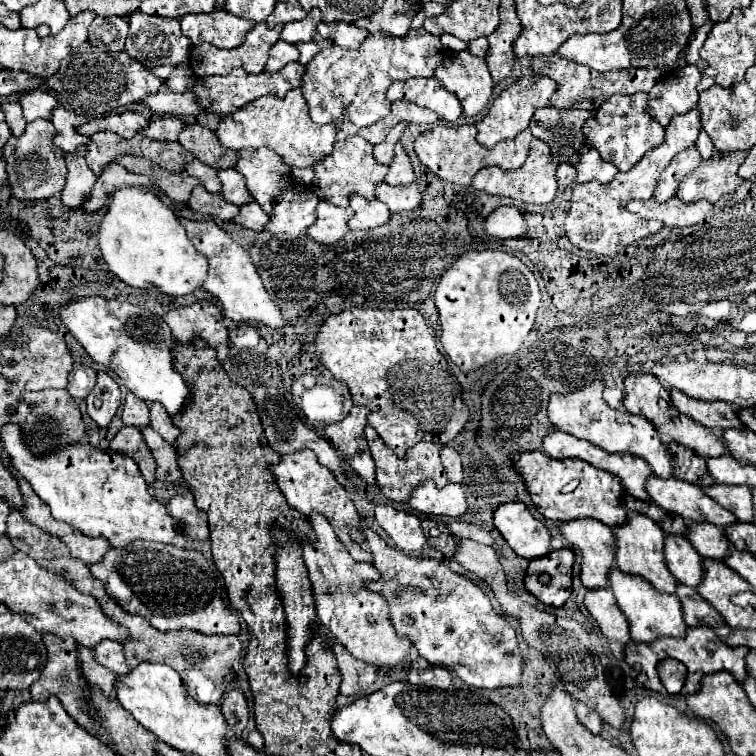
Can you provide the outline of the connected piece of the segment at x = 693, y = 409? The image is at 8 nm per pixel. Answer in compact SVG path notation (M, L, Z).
M670 390L672 404L678 412L690 416L698 424L710 428L710 430L744 430L746 426L738 418L738 408L728 406L726 402L700 402L696 398L688 398L686 394L680 394L678 390Z

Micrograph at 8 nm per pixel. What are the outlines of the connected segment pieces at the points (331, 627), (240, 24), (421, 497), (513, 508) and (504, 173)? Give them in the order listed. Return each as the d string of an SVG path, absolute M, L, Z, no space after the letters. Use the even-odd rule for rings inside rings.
M312 514L308 520L316 532L316 542L306 544L302 548L302 556L310 574L320 624L350 654L354 654L354 658L386 670L396 668L406 660L412 642L408 642L408 638L396 636L396 630L388 614L388 602L384 600L384 596L380 598L378 592L366 588L366 582L380 580L380 572L372 564L352 560L352 556L338 540L338 536L334 534L332 526L324 516Z
M212 10L208 14L186 14L180 18L182 34L190 38L192 46L210 42L218 48L236 48L244 40L244 34L254 26L248 18L236 18L224 10Z
M424 480L422 486L412 494L410 506L438 520L458 520L468 512L468 500L460 484L448 482L444 488L436 488L434 482Z
M508 502L494 512L494 526L522 558L534 560L550 552L550 530L534 518L524 502Z
M532 140L530 152L526 162L514 170L500 170L500 168L482 168L474 180L472 180L472 188L482 190L486 194L498 194L498 196L508 196L520 202L530 202L530 204L550 204L556 196L556 164L550 162L550 148L548 144L540 142L540 140Z

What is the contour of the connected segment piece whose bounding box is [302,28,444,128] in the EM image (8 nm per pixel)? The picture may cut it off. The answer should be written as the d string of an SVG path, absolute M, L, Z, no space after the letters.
M424 28L410 30L402 38L388 38L388 34L370 34L356 50L340 50L328 46L312 58L302 76L302 94L308 102L310 116L316 124L328 124L342 118L342 108L350 110L350 118L358 128L370 126L390 114L386 90L392 82L404 82L414 76L432 76L444 58L440 38Z

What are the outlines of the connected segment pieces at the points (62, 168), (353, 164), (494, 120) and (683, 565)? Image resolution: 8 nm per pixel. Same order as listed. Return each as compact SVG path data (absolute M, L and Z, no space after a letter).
M36 120L26 126L26 132L20 138L12 136L8 140L8 146L4 148L2 158L6 158L10 188L16 198L40 200L62 192L66 184L66 158L64 158L64 152L52 142L54 136L56 136L56 130L52 122Z
M350 136L342 142L334 144L332 154L328 154L328 158L324 158L320 162L320 166L314 166L314 182L312 182L312 190L314 194L330 204L336 204L340 208L348 206L348 200L352 194L360 194L368 200L376 198L376 186L384 182L388 166L380 164L374 160L374 152L372 152L372 144L366 142L362 136Z
M522 76L518 82L508 86L492 104L488 116L476 124L478 128L478 142L482 146L494 146L496 142L504 138L514 138L522 130L528 128L528 122L532 114L542 108L550 106L550 96L556 90L556 82L552 78L540 78L540 76Z
M668 534L664 544L664 554L666 554L666 564L670 572L680 584L690 588L700 586L704 578L704 560L686 538Z

